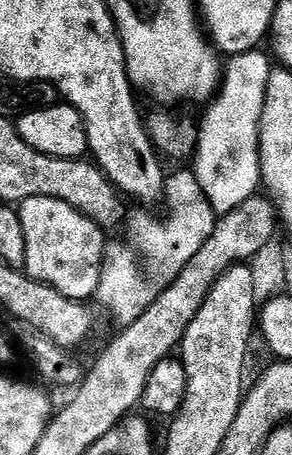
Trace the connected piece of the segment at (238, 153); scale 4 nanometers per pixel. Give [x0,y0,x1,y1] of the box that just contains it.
[195,49,271,186]

